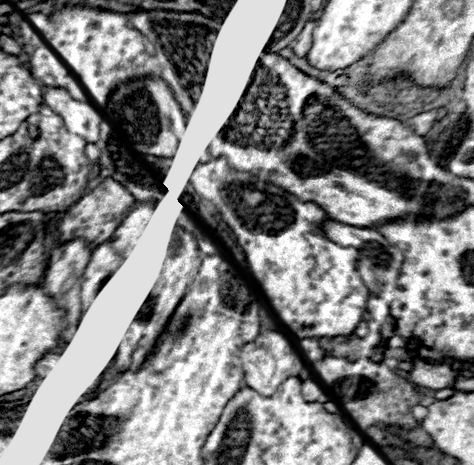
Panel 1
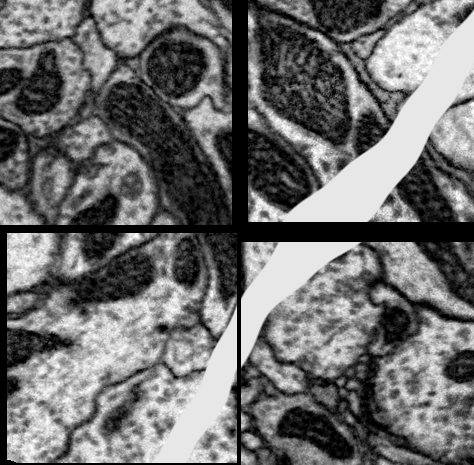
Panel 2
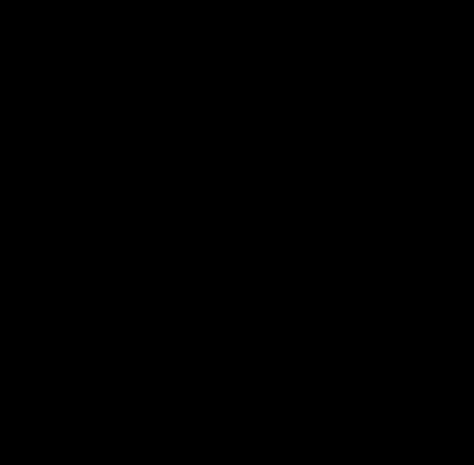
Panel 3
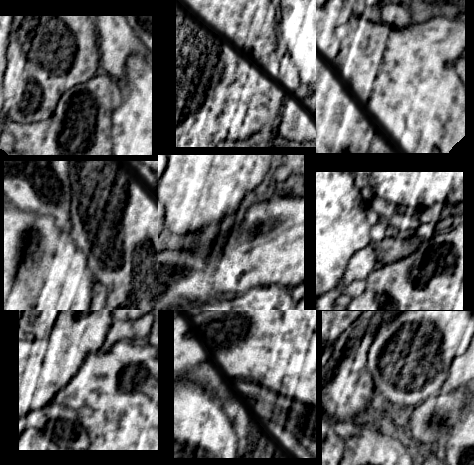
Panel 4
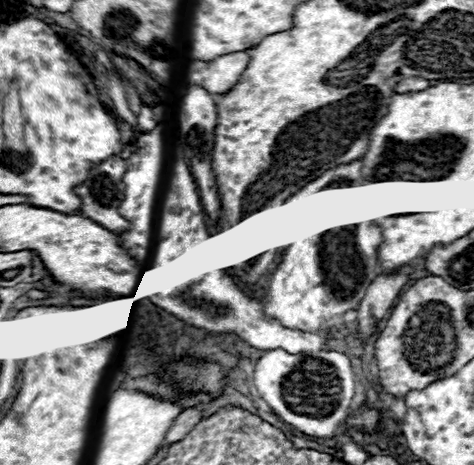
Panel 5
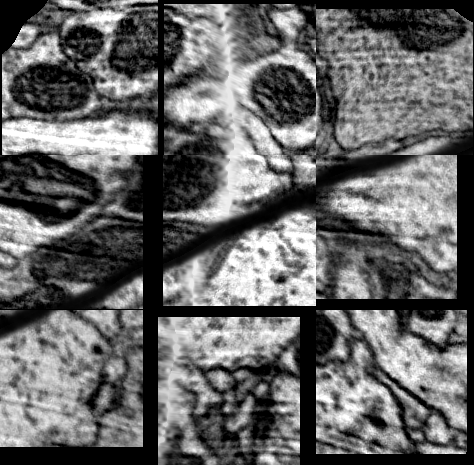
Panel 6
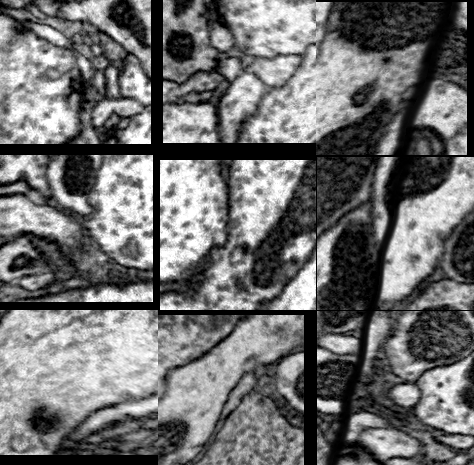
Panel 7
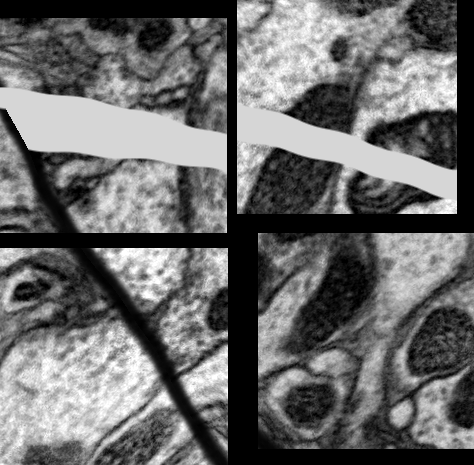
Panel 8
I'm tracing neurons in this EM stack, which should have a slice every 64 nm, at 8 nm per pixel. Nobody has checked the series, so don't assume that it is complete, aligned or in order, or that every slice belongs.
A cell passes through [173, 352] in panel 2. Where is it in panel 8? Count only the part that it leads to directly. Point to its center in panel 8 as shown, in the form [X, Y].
[245, 12]

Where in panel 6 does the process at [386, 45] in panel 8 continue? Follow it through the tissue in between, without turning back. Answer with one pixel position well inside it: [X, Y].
[2, 259]

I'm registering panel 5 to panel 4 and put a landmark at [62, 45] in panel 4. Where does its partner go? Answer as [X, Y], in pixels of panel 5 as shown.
[423, 320]

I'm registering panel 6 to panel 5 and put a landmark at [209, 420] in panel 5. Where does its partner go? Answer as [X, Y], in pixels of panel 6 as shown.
[376, 138]

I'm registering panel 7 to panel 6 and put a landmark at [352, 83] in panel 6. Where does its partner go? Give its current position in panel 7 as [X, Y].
[279, 440]

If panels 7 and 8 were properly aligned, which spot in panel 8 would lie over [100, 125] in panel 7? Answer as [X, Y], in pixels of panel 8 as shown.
[64, 186]

